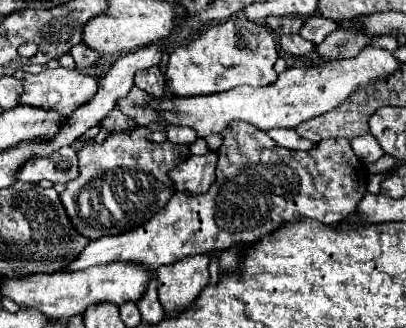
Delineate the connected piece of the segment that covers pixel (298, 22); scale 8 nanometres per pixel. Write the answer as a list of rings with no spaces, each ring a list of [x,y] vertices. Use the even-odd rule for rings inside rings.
[[[269,16],[267,20],[267,26],[277,34],[277,36],[283,36],[283,34],[297,34],[303,26],[303,20],[299,16]]]

